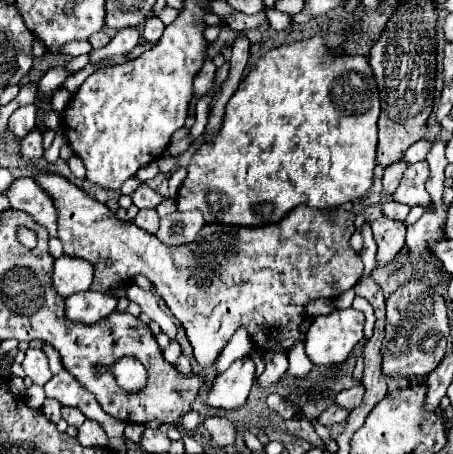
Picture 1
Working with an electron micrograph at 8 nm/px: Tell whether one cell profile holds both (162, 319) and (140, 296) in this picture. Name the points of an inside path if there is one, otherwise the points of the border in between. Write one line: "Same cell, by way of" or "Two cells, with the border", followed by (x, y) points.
Same cell, by way of (152, 306)

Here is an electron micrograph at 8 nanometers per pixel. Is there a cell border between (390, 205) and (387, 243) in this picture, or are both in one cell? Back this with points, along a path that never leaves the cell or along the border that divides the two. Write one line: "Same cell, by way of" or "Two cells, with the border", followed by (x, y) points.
Two cells, with the border (383, 216), (388, 217), (388, 219), (406, 220)

